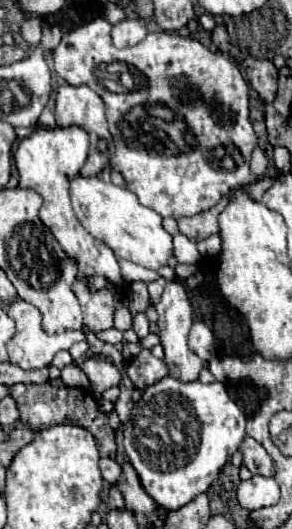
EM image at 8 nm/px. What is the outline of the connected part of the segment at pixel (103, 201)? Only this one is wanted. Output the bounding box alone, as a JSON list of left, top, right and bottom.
[71,176,173,270]

